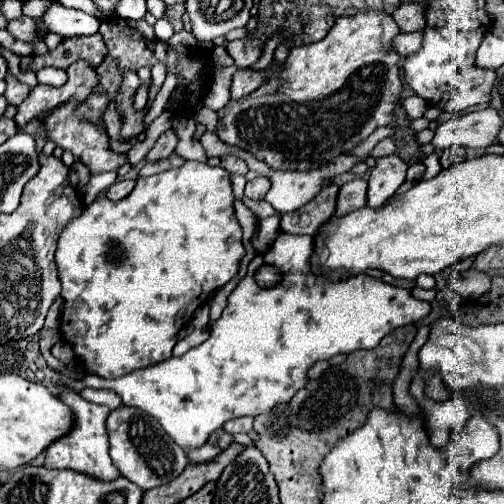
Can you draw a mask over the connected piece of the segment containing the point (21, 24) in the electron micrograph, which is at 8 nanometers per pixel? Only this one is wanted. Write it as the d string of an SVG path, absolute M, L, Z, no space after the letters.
M21 16L15 20L9 20L7 30L11 32L13 38L19 38L23 42L31 42L35 46L35 54L45 54L47 46L41 38L37 38L37 28L35 28L35 20L29 16Z

